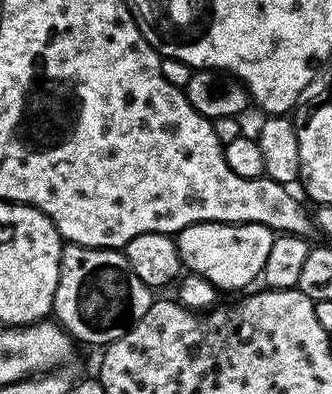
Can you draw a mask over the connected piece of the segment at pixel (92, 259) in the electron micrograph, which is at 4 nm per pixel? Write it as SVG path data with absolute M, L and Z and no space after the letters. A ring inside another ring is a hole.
M63 243L52 316L75 341L83 340L86 344L99 344L99 346L110 344L123 336L137 320L144 318L144 314L148 314L148 310L154 305L155 299L155 293L149 286L140 282L136 274L132 274L132 266L128 266L121 251Z

